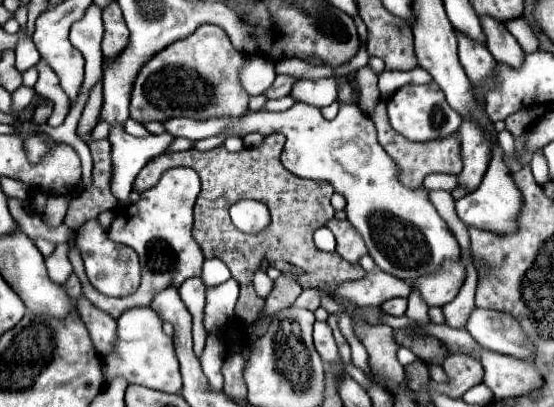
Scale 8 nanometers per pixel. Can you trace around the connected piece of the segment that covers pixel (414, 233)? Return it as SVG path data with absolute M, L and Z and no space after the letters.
M295 103L283 113L255 111L239 117L221 119L169 119L163 123L173 137L185 137L191 141L217 137L217 135L239 135L247 133L283 133L287 137L281 163L297 177L329 181L337 193L347 199L347 219L365 239L369 255L377 267L393 277L413 281L421 275L435 273L445 259L459 261L459 243L449 231L447 223L439 217L433 203L427 199L427 191L407 189L397 179L397 167L385 149L377 143L377 131L371 117L363 115L355 103L341 103L339 115L327 121L321 111L313 105Z

